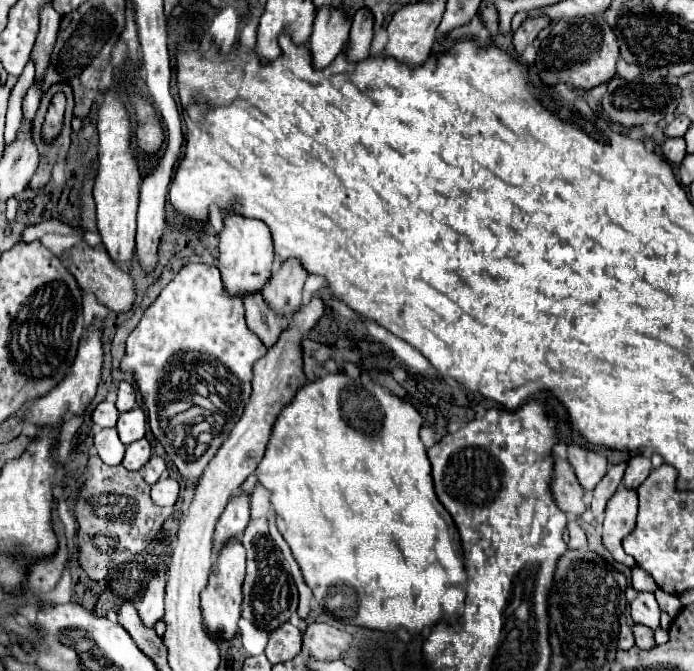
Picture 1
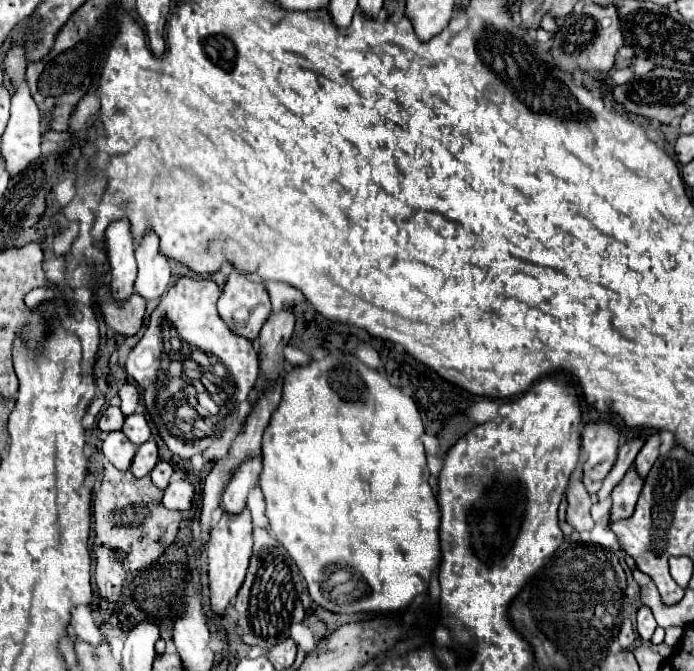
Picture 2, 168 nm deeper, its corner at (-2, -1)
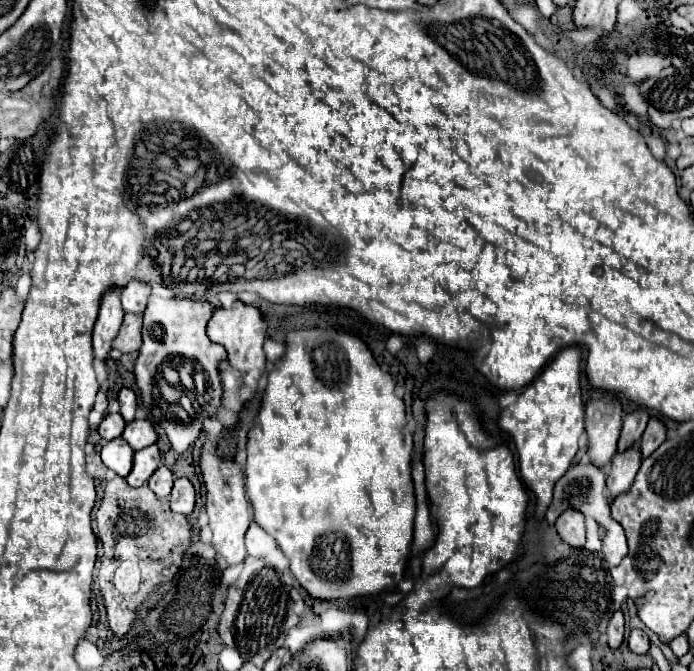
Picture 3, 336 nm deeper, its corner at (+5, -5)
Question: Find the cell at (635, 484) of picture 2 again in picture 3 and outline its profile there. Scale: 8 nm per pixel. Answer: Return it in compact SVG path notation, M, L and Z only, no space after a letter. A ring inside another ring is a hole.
M633 444L625 452L617 452L613 456L611 470L609 470L609 476L607 476L607 490L609 490L611 498L629 490L639 466L641 466L641 460L643 458L641 458L639 444Z

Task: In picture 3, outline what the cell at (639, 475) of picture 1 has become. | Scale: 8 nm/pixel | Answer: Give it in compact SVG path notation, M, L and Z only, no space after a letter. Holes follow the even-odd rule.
M653 416L653 418L649 420L649 424L647 424L647 428L645 428L641 440L639 440L643 458L647 458L651 452L655 452L655 450L665 442L665 438L667 438L667 428L665 428L665 424L663 424L659 418Z

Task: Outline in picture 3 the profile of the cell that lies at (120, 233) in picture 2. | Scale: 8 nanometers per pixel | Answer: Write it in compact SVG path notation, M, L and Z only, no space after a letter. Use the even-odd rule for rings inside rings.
M109 290L103 296L99 318L93 330L93 348L95 356L103 362L107 362L111 352L111 342L119 332L119 326L123 322L123 308L121 308L121 294L117 290Z

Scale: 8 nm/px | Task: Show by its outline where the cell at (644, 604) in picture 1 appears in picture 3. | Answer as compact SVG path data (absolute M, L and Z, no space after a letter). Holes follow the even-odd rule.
M631 630L629 648L635 654L647 654L649 652L649 638L647 638L647 634L643 630Z

